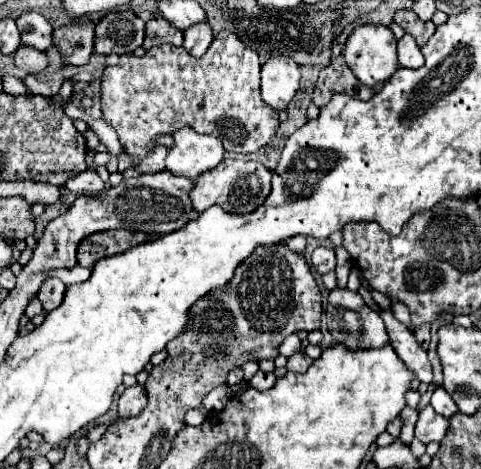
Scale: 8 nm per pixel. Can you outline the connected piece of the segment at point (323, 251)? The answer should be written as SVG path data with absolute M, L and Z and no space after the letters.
M325 246L315 248L313 254L311 254L311 264L319 274L335 270L335 252L333 252L333 248L325 248Z

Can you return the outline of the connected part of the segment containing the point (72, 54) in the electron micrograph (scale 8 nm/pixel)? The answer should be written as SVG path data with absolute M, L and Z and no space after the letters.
M69 24L55 30L55 48L73 66L85 66L93 54L93 24Z

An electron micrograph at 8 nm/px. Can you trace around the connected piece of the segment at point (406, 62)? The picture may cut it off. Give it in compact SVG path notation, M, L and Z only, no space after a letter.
M405 34L397 42L397 52L399 52L401 66L405 66L405 68L421 68L423 66L423 54L411 36Z

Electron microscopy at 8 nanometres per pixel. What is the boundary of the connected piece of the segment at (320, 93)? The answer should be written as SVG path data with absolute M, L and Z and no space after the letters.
M337 56L331 60L331 64L327 68L321 70L321 76L315 84L315 92L313 92L313 104L315 106L325 106L333 94L343 92L349 94L353 98L359 100L369 100L373 96L373 88L363 88L363 84L359 84L359 80L355 80L353 72L347 68L343 56Z

